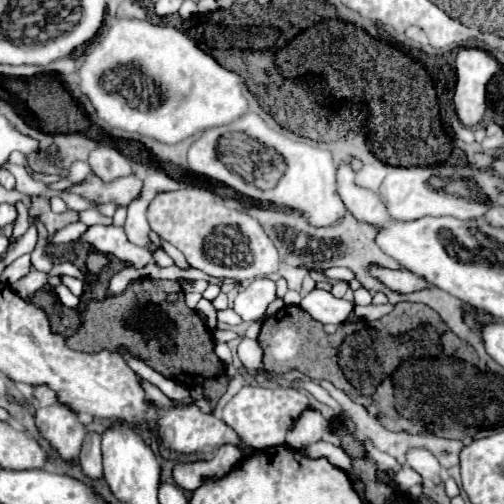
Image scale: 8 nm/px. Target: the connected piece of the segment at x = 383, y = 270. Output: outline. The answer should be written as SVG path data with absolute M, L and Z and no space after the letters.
M372 263L370 275L394 293L414 293L414 291L422 291L428 287L428 283L422 277L414 275L408 269L388 269L388 267Z

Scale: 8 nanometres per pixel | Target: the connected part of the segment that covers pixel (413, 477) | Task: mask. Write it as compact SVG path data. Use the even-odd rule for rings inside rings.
M402 467L402 469L394 471L394 473L392 473L392 479L398 483L400 489L408 489L408 487L412 487L412 485L422 483L422 477L420 477L414 469L410 469L410 467Z

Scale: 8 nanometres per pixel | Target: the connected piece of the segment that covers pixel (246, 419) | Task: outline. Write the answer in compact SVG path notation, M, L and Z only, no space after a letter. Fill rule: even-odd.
M248 385L244 387L222 411L222 421L236 431L242 443L254 449L266 449L270 445L284 445L284 437L288 427L300 417L300 413L308 407L306 395L294 389L282 387L260 387Z

